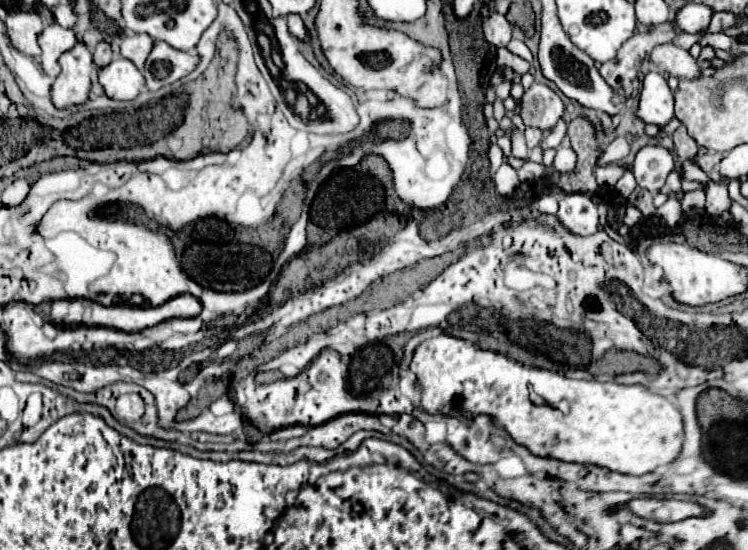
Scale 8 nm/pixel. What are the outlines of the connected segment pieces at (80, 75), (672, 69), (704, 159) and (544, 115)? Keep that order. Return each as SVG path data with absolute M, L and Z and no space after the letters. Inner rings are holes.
M78 43L74 49L60 57L62 73L52 85L52 103L56 109L66 109L72 105L82 105L88 101L94 63L92 55L84 43Z
M674 43L656 45L650 53L650 61L656 67L656 71L674 75L678 79L696 79L702 73L698 61L686 49Z
M702 153L702 155L696 157L696 163L698 163L698 167L700 167L702 171L710 173L722 159L724 159L722 153Z
M532 83L520 101L520 117L526 127L550 131L564 115L564 103L560 97L542 83Z

